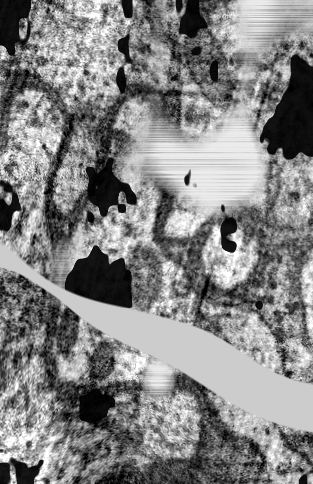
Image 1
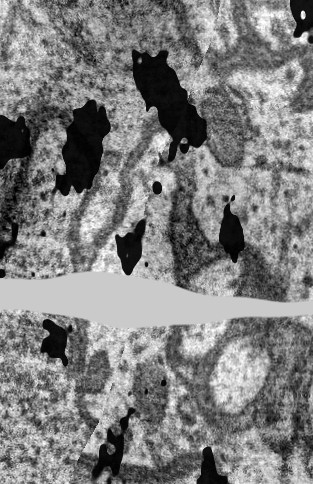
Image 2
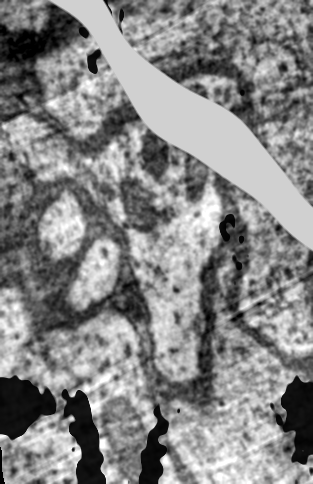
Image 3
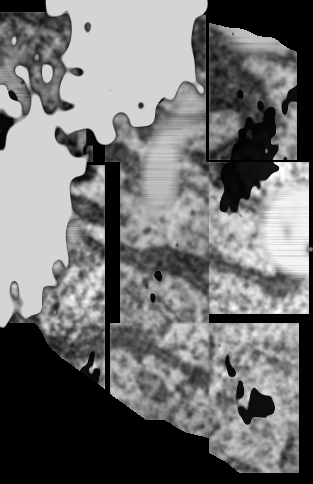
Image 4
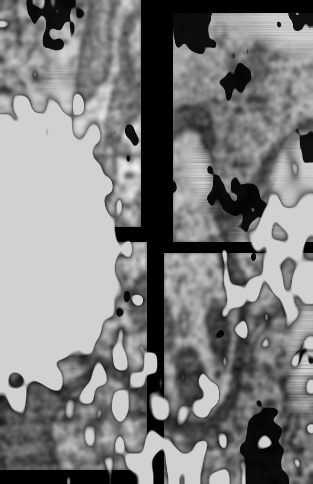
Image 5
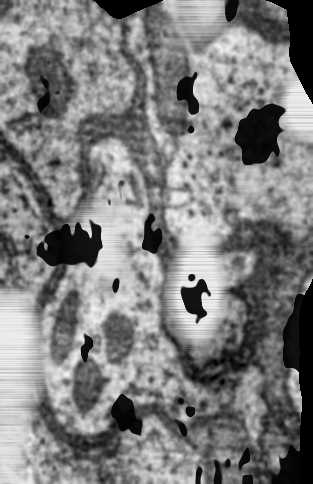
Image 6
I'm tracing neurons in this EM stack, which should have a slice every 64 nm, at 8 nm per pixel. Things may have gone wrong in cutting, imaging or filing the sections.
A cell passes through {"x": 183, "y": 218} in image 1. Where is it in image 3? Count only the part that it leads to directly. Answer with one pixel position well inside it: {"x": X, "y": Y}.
{"x": 97, "y": 276}

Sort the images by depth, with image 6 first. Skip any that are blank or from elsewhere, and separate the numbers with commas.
6, 5, 4, 3, 2, 1

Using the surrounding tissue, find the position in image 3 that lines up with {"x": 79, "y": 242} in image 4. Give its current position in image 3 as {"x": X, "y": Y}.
{"x": 232, "y": 196}

